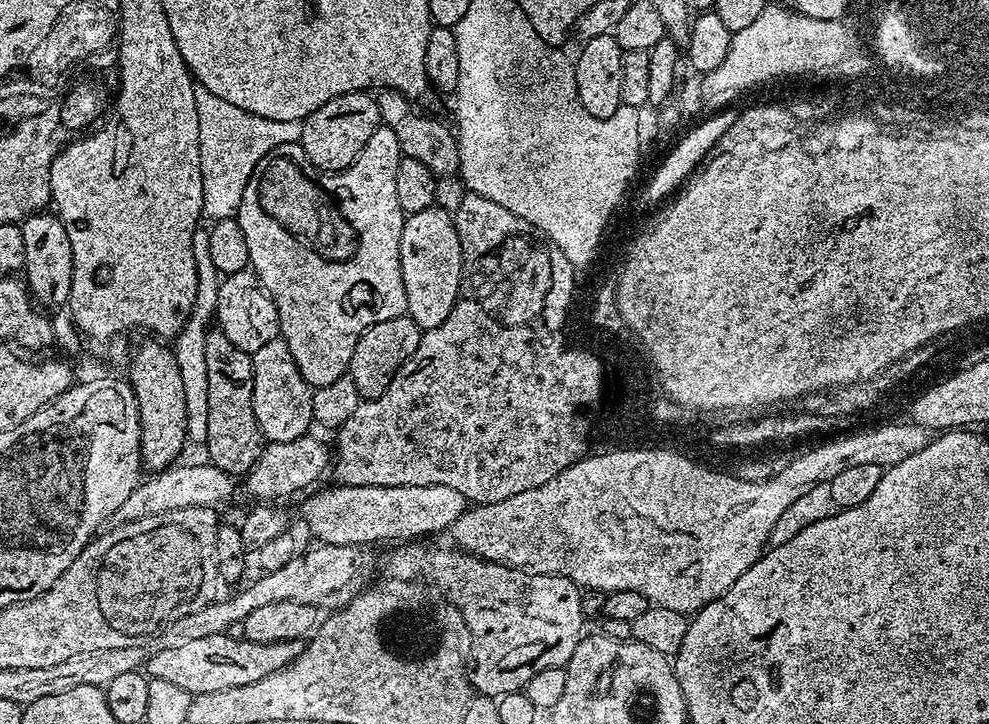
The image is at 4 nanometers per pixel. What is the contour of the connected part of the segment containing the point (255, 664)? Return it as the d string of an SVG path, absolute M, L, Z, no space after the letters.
M236 634L194 638L190 642L181 642L179 646L170 646L167 650L158 650L148 657L147 675L154 680L162 678L197 696L210 694L210 690L230 690L230 686L258 682L258 678L266 678L266 674L274 674L282 667L281 660L278 660L282 651L280 644L263 644L232 635Z

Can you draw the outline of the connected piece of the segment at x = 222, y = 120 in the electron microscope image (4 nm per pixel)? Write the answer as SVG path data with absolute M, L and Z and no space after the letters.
M195 85L194 104L197 107L198 117L198 142L199 142L199 168L202 180L203 206L201 215L209 221L227 220L235 217L240 208L242 190L246 182L258 164L272 149L280 145L299 143L302 136L303 121L276 120L262 118L261 115L250 114L249 111L241 110L230 102L225 102L218 95L210 94L205 87Z

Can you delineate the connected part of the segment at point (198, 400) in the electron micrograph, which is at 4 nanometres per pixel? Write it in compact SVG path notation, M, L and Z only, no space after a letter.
M198 226L192 232L192 253L196 266L196 296L192 309L185 317L185 322L177 332L172 349L178 362L179 374L182 377L182 388L186 399L187 441L193 447L203 447L208 442L209 428L209 371L206 367L206 342L209 324L215 315L217 290L220 276L210 258L210 240L208 228Z

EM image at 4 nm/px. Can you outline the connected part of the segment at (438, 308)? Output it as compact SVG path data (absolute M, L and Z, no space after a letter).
M433 206L405 219L400 243L400 265L408 303L407 315L422 330L442 326L450 310L454 310L460 289L460 275L464 269L462 246L458 242L456 222L449 209Z

